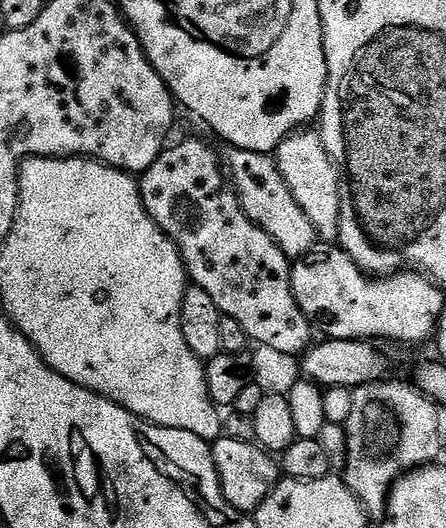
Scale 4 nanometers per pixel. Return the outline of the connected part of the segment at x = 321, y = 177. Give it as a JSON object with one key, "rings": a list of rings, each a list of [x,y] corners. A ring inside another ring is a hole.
{"rings":[[[296,131],[284,137],[277,150],[277,162],[284,181],[291,188],[301,210],[312,221],[316,238],[323,243],[335,243],[339,239],[341,215],[339,173],[325,151],[322,136],[318,132],[307,132],[311,131]]]}

